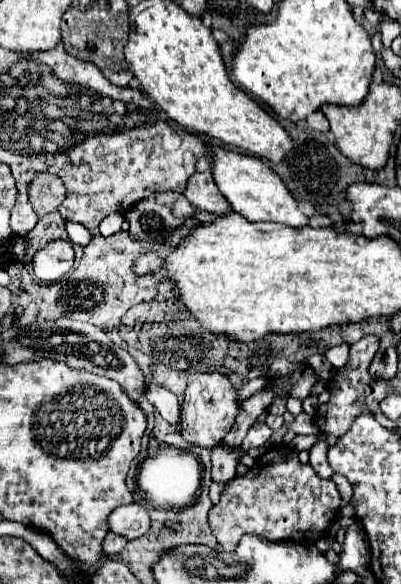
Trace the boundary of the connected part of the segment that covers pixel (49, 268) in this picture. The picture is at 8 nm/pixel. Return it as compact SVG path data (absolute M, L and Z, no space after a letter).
M56 240L38 250L32 258L34 274L42 282L56 282L60 276L70 272L74 264L74 250L68 240Z

